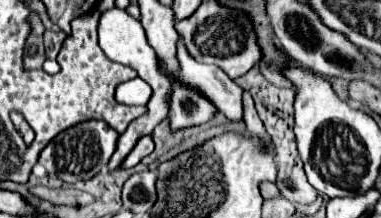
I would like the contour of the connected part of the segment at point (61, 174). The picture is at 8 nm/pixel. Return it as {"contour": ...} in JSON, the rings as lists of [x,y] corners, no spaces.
{"contour":[[[99,120],[81,122],[77,126],[67,128],[61,134],[57,134],[41,150],[39,164],[43,164],[51,176],[57,176],[65,182],[77,182],[77,180],[93,178],[109,162],[111,154],[115,152],[117,138],[119,138],[119,134],[113,128],[109,128],[105,122],[99,122]]]}

